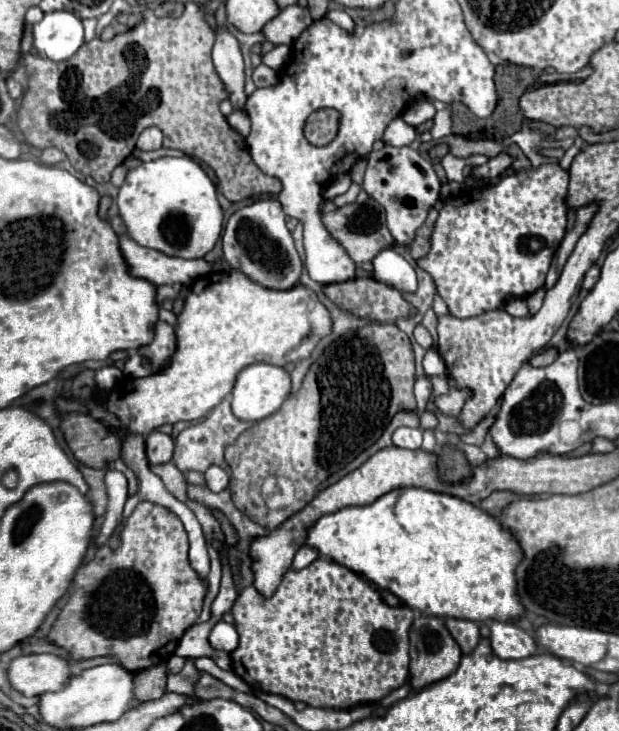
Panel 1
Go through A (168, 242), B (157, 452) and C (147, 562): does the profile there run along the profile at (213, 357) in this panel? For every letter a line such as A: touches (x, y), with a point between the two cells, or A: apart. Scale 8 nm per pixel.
A: apart
B: touches (145, 445)
C: touches (183, 528)

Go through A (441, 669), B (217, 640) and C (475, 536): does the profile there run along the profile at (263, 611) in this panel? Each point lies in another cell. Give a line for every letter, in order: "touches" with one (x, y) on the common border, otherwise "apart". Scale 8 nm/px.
A: touches (408, 646)
B: touches (237, 636)
C: touches (347, 568)

